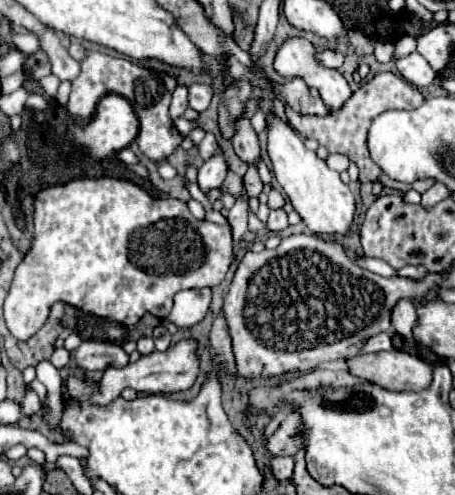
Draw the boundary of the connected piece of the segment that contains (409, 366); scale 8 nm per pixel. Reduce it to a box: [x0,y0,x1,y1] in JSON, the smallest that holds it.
[346,351,432,391]

